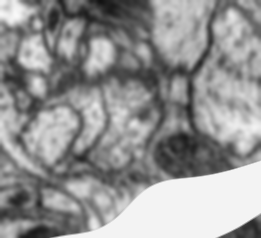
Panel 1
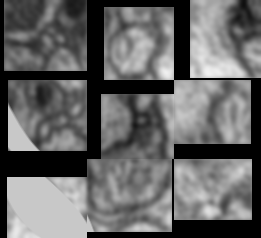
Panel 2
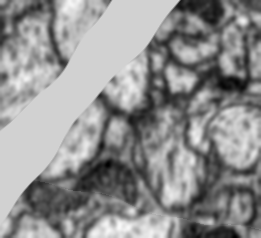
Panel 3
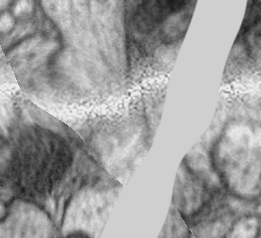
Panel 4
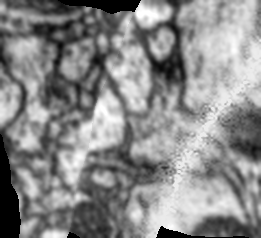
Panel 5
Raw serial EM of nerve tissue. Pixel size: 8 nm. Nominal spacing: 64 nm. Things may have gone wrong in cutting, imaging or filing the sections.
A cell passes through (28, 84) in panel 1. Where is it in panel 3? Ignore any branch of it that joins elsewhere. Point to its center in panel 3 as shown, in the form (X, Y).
(258, 88)

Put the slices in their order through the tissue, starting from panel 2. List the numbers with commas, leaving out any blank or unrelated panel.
2, 5, 3, 4, 1

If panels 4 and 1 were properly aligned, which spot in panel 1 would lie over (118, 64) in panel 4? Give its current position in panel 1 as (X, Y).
(166, 48)

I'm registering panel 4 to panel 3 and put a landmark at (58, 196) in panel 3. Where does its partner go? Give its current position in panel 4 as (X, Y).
(42, 177)

